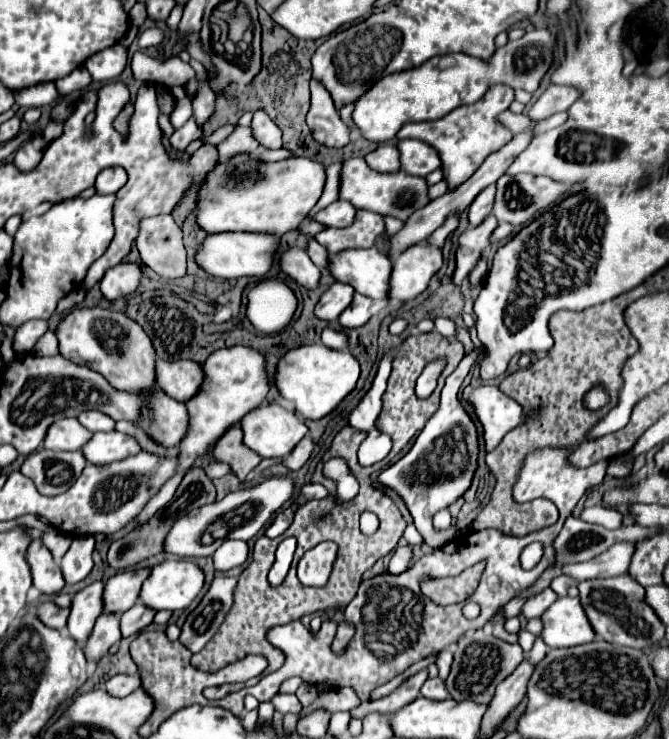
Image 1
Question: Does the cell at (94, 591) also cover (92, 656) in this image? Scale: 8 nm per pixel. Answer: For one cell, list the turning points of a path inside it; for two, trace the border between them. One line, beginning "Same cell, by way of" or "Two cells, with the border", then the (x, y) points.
Two cells, with the border (84, 649), (91, 637), (91, 632), (95, 627), (97, 618), (105, 611)

